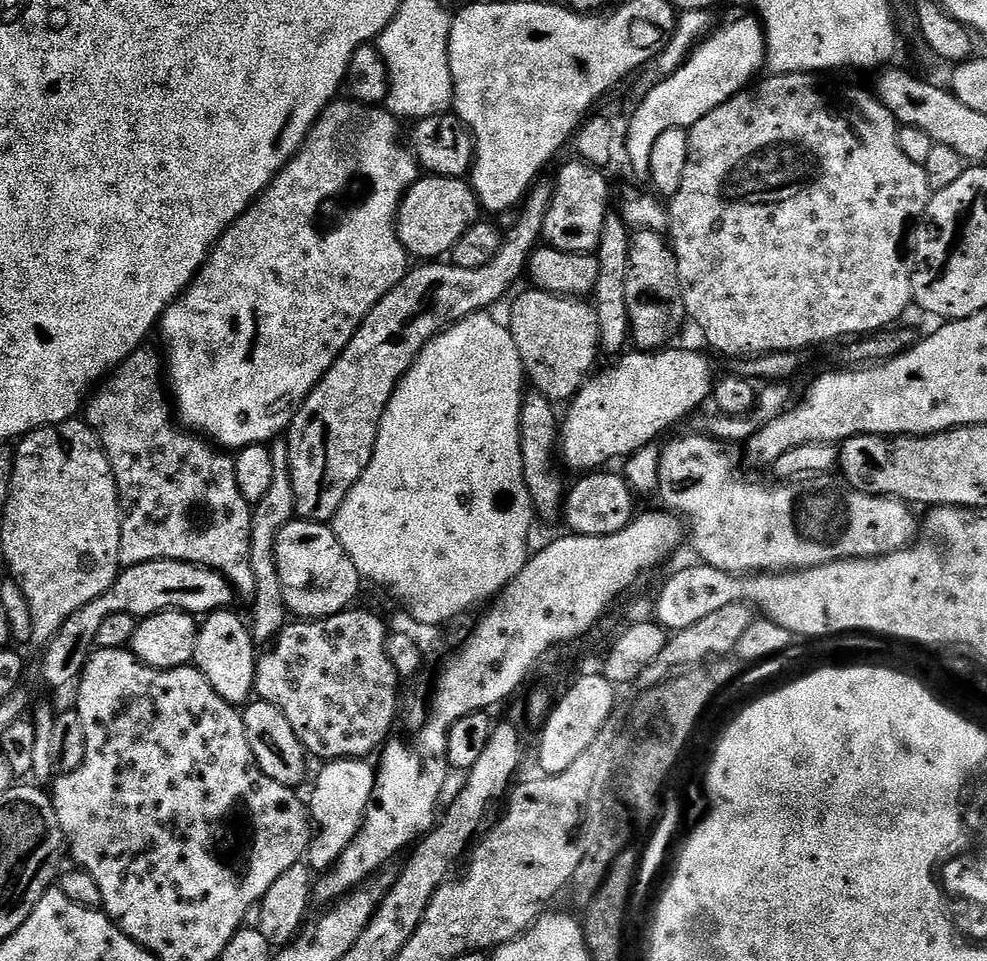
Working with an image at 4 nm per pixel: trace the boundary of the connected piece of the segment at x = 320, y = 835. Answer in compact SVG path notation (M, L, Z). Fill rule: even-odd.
M324 766L317 778L316 789L312 792L312 804L310 800L310 820L314 825L314 835L308 841L306 863L313 873L323 874L338 862L338 858L350 846L350 842L358 834L360 825L364 819L364 809L372 800L372 784L375 783L375 769L356 768L360 766Z

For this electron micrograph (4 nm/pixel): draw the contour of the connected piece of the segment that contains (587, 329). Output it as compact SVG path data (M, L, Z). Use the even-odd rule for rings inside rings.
M531 291L522 293L513 302L510 323L514 346L518 346L527 383L547 400L571 401L593 375L596 355L602 352L596 309L584 298Z

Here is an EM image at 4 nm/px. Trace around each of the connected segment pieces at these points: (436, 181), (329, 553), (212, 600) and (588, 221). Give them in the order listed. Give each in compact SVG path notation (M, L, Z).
M431 174L421 175L420 179L410 185L407 192L400 199L400 208L396 212L396 236L402 242L402 246L408 251L409 257L420 262L436 262L447 257L453 246L481 219L482 209L480 199L476 191L472 189L467 179L459 176L434 176Z
M297 518L282 526L276 543L276 561L284 605L293 617L325 620L353 607L352 599L362 585L362 577L354 562L350 562L350 554L346 554L342 542L338 542L336 531L328 524Z
M151 560L138 566L130 566L121 571L110 586L110 590L106 590L106 594L98 594L94 602L86 602L86 606L74 610L74 614L66 618L66 622L52 635L52 639L43 645L44 657L40 660L40 672L44 675L45 682L52 688L64 688L70 682L72 684L84 671L84 663L93 651L94 634L98 632L98 626L102 626L102 622L110 618L110 614L130 614L137 618L152 616L155 612L171 611L207 614L231 609L232 600L234 601L232 585L221 572L216 572L213 568L204 568L201 564L187 564L181 560Z
M575 162L564 164L560 173L554 176L556 189L546 212L546 226L542 237L543 243L550 248L563 252L595 253L602 238L602 226L610 214L608 208L608 180L601 169L590 164Z

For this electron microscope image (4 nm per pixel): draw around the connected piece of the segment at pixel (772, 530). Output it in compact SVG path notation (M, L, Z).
M676 436L668 445L660 448L660 465L658 466L658 496L664 499L663 507L669 512L675 512L677 516L686 518L687 527L690 529L690 544L696 547L696 552L703 563L712 568L735 572L737 574L759 574L762 572L790 572L802 568L817 568L823 564L829 564L835 560L869 560L875 556L885 556L888 552L901 551L913 543L918 536L918 516L903 500L897 500L890 496L871 496L862 490L852 487L847 480L836 474L823 476L808 476L797 479L795 482L780 482L776 484L763 484L760 480L747 480L740 473L740 460L742 464L742 452L735 443L725 442L705 436Z

